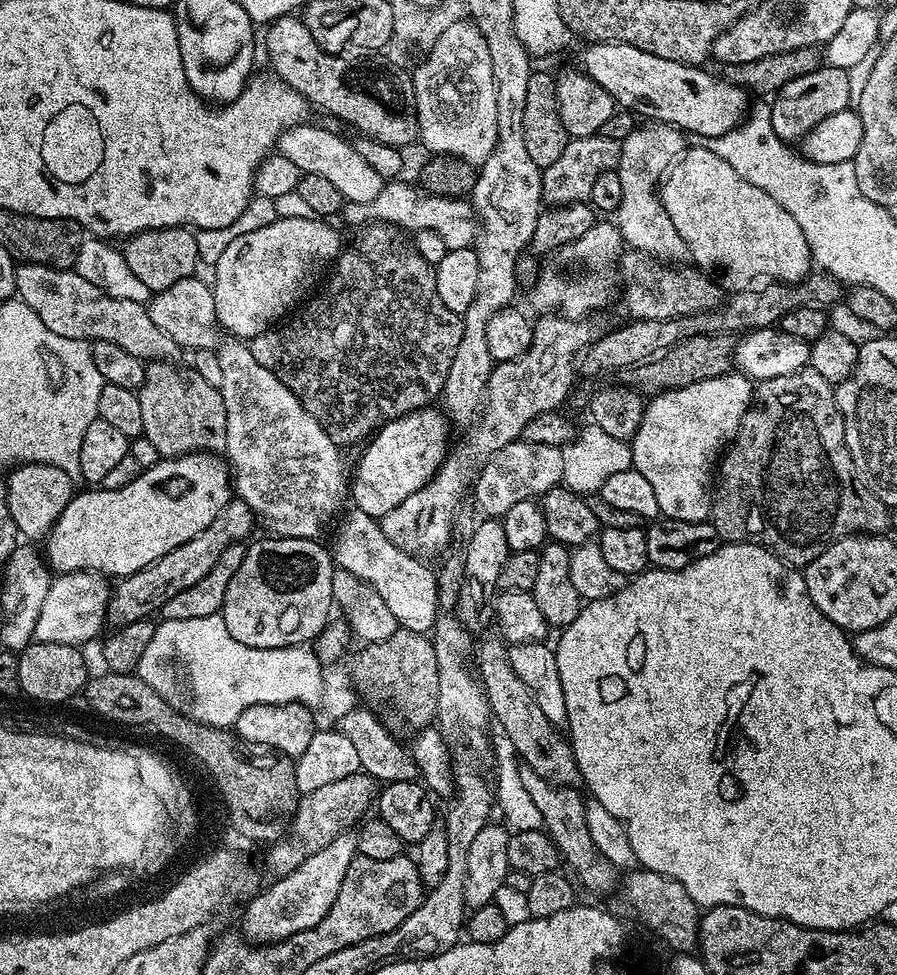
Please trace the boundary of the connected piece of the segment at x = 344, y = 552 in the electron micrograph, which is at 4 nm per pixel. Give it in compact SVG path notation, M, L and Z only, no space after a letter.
M354 508L348 513L344 520L339 524L330 551L332 560L337 569L348 571L363 581L371 585L379 592L382 601L392 611L398 620L399 627L404 629L429 633L435 629L436 619L440 613L440 607L437 602L437 580L436 572L429 569L423 559L417 556L406 554L400 547L394 546L386 534L383 534L379 521L365 511Z

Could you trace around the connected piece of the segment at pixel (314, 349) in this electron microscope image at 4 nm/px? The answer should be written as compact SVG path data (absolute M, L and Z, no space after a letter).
M369 222L357 232L356 241L336 257L328 285L303 305L304 313L285 319L250 341L254 359L300 399L338 446L359 445L387 420L429 407L444 391L464 325L461 313L447 308L438 295L435 267L403 240L401 229Z

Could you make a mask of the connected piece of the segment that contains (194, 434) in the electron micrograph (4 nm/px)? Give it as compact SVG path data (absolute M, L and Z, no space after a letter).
M152 362L145 367L144 385L138 390L142 402L142 426L144 437L158 450L162 458L185 456L191 452L211 452L220 454L226 446L226 406L222 402L219 388L210 386L195 370L189 376L176 369L172 362Z

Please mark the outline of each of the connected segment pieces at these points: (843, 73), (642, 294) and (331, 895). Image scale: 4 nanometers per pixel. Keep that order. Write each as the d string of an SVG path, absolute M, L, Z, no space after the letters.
M827 66L815 68L810 74L802 74L802 78L794 78L790 82L786 82L786 86L782 86L782 90L778 90L771 97L774 134L778 134L778 138L785 142L803 141L804 136L810 134L810 130L814 130L814 126L818 126L818 122L822 122L822 118L830 118L830 114L838 114L844 108L849 107L853 100L854 81L849 76L849 69Z
M629 251L618 265L619 275L622 278L624 275L624 308L629 312L627 315L634 320L665 320L671 316L689 316L719 308L722 303L720 285L707 272L695 266L684 267L688 266L665 266L653 262L646 252Z
M352 830L338 834L330 846L322 846L318 854L310 854L298 870L290 870L290 874L273 879L265 892L257 891L257 896L244 908L239 935L257 946L277 944L302 930L310 930L310 926L318 926L318 922L330 914L330 906L334 906L334 898L338 898L338 890L342 890L342 878L346 878L346 870L350 870L350 862L358 854L356 835Z

